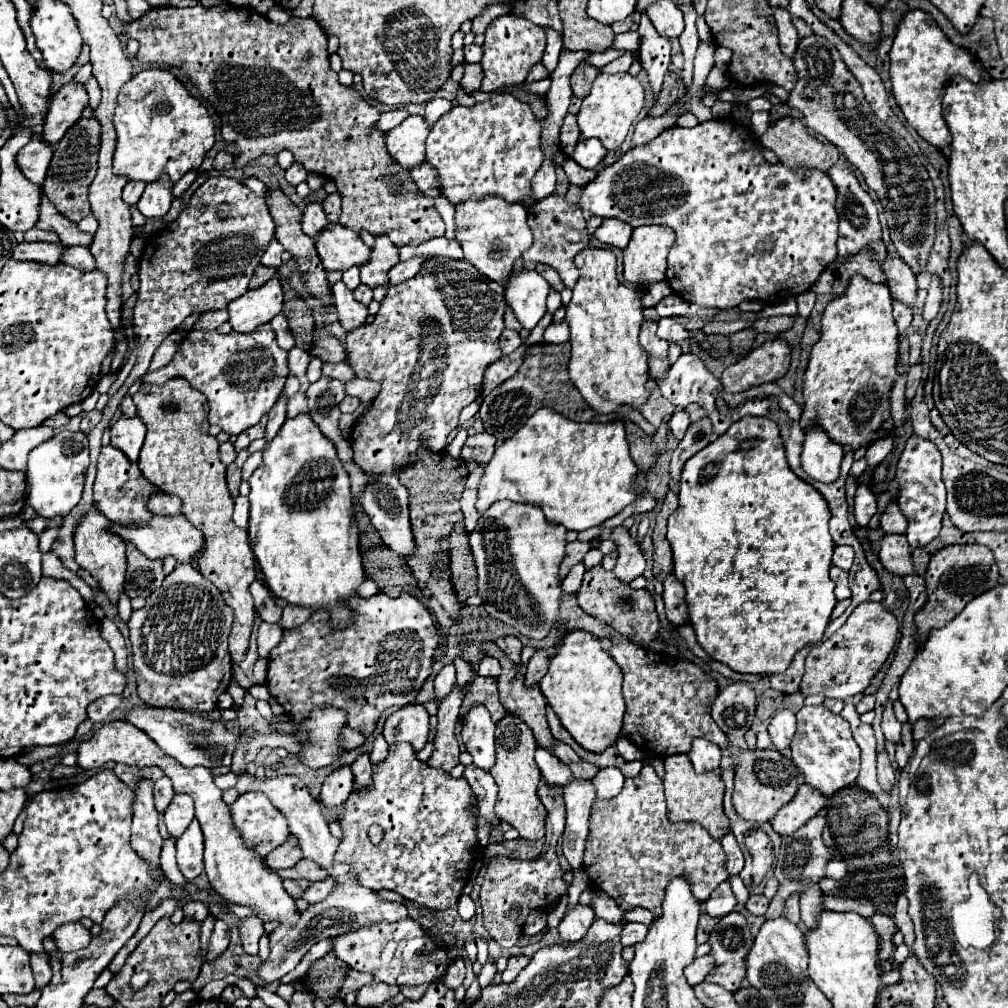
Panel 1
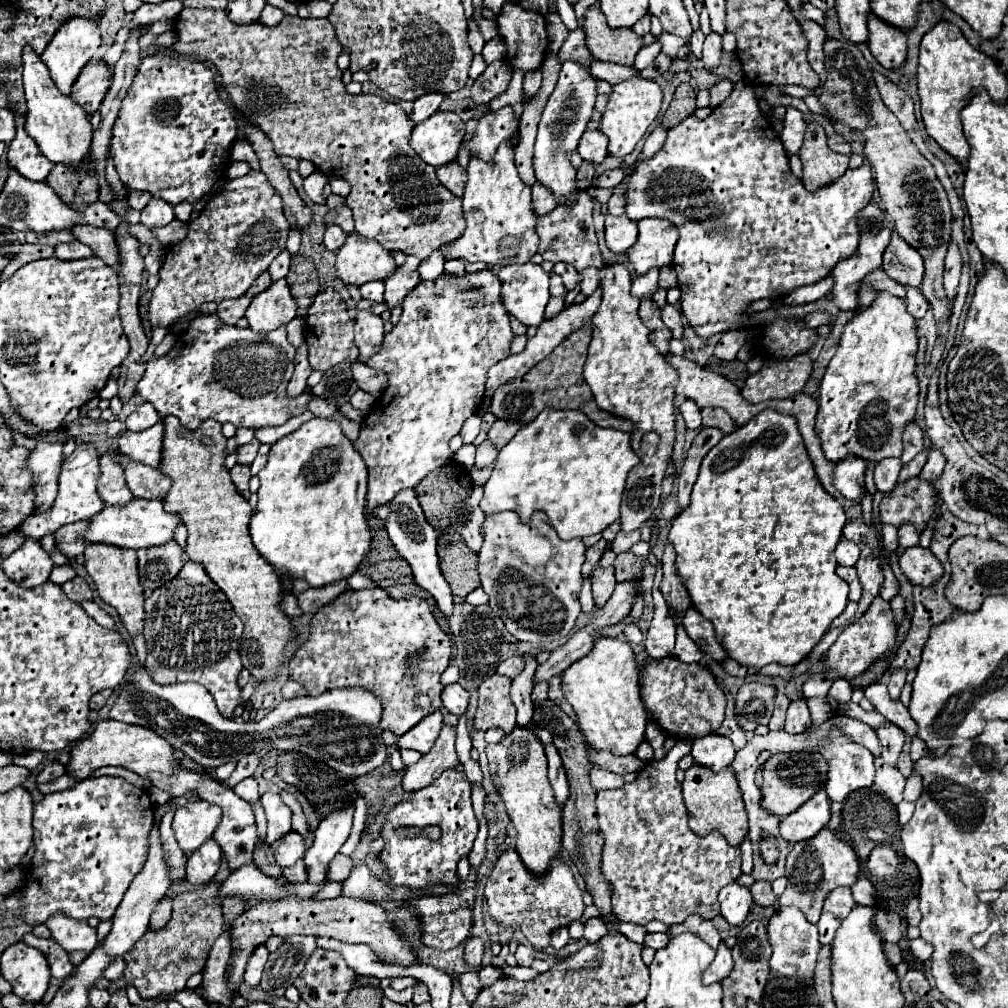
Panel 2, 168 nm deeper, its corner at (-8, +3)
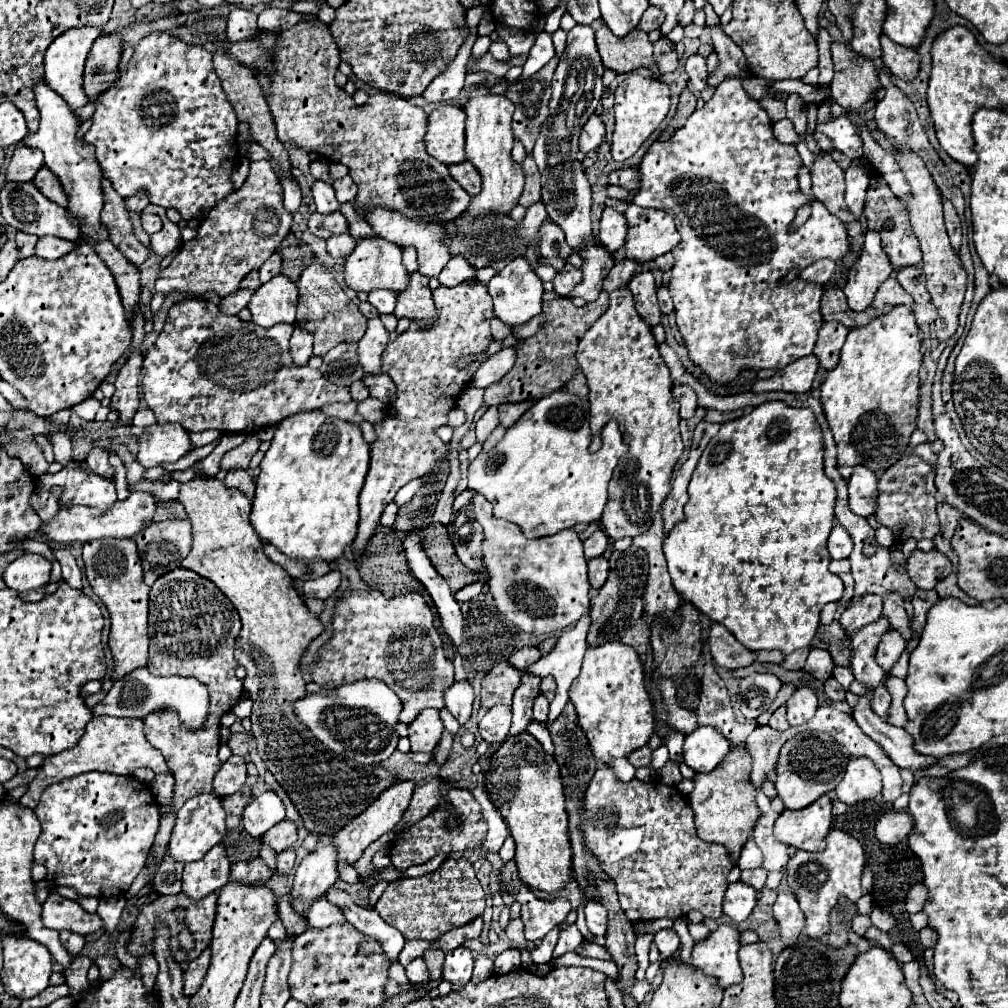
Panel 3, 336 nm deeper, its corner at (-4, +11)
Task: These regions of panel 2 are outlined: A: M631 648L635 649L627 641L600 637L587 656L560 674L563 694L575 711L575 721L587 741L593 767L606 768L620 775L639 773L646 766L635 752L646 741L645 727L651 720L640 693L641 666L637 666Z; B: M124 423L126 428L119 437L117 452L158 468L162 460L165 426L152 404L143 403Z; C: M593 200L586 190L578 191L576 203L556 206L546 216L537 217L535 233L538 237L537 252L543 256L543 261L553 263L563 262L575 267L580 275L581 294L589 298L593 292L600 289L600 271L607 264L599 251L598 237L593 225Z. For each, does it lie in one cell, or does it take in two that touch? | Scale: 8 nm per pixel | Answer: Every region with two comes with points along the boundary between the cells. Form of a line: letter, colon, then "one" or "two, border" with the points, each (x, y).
A: two, border (588, 747), (606, 750), (616, 755), (634, 753)
B: two, border (160, 421), (143, 430), (125, 430)
C: one

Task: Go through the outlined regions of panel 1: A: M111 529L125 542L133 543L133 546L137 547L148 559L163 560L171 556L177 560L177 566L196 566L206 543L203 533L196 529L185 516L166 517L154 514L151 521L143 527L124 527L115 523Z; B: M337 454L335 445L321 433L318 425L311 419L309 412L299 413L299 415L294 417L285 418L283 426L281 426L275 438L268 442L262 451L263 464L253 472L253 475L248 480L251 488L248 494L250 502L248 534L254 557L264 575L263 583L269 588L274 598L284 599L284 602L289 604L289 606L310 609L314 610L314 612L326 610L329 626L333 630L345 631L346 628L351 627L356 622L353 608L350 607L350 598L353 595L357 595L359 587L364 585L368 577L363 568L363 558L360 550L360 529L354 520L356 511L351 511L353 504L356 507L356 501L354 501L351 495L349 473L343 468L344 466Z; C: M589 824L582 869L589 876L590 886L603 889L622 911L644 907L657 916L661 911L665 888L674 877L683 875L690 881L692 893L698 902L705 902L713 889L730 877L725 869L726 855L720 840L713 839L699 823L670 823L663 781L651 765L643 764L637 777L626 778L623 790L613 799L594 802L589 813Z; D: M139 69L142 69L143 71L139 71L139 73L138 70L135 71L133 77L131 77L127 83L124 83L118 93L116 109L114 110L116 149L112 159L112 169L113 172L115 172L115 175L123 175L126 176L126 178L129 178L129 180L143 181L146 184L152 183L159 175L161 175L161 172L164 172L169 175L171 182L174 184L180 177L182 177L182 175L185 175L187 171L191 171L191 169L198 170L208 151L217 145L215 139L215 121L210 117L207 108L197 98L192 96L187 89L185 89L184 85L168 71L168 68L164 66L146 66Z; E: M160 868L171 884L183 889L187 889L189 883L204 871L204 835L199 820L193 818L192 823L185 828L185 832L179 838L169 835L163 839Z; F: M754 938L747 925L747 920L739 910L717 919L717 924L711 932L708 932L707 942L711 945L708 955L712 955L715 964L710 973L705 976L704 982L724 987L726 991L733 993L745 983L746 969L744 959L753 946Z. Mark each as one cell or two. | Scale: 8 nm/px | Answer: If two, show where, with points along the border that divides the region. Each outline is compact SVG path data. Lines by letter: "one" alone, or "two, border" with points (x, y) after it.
A: one
B: one
C: one
D: one
E: two, border (176, 838), (175, 862), (180, 872), (189, 882)
F: one

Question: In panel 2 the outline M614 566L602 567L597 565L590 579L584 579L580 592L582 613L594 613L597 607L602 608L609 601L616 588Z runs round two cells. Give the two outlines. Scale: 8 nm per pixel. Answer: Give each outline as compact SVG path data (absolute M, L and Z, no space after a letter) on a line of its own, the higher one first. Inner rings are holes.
M597 565L590 576L592 586L592 595L597 607L602 608L609 601L616 588L615 569L614 566L602 567Z
M584 579L582 590L580 592L580 604L582 613L594 613L597 609L595 600L592 595L592 586L590 579Z

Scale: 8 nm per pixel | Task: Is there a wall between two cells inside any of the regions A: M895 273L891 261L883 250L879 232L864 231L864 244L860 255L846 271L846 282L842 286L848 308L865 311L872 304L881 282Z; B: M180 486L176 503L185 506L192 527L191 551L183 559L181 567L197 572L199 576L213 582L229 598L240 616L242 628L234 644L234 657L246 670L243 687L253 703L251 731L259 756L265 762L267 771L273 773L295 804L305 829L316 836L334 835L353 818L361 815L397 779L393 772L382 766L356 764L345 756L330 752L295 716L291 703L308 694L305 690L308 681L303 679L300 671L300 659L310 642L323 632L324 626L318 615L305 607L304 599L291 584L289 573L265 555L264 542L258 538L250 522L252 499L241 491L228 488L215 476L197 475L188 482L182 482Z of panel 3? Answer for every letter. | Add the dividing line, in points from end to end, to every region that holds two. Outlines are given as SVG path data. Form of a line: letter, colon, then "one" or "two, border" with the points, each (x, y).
A: one
B: one

